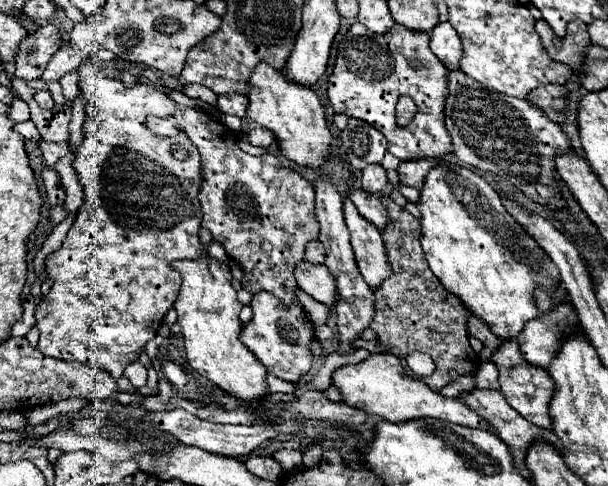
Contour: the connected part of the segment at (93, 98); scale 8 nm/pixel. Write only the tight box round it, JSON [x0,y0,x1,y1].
[35,56,205,380]

